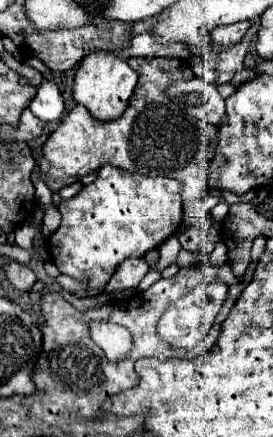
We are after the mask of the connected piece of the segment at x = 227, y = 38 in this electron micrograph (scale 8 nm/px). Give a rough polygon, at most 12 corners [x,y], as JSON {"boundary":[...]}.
{"boundary":[[250,22],[216,28],[212,42],[232,46],[244,38]]}

